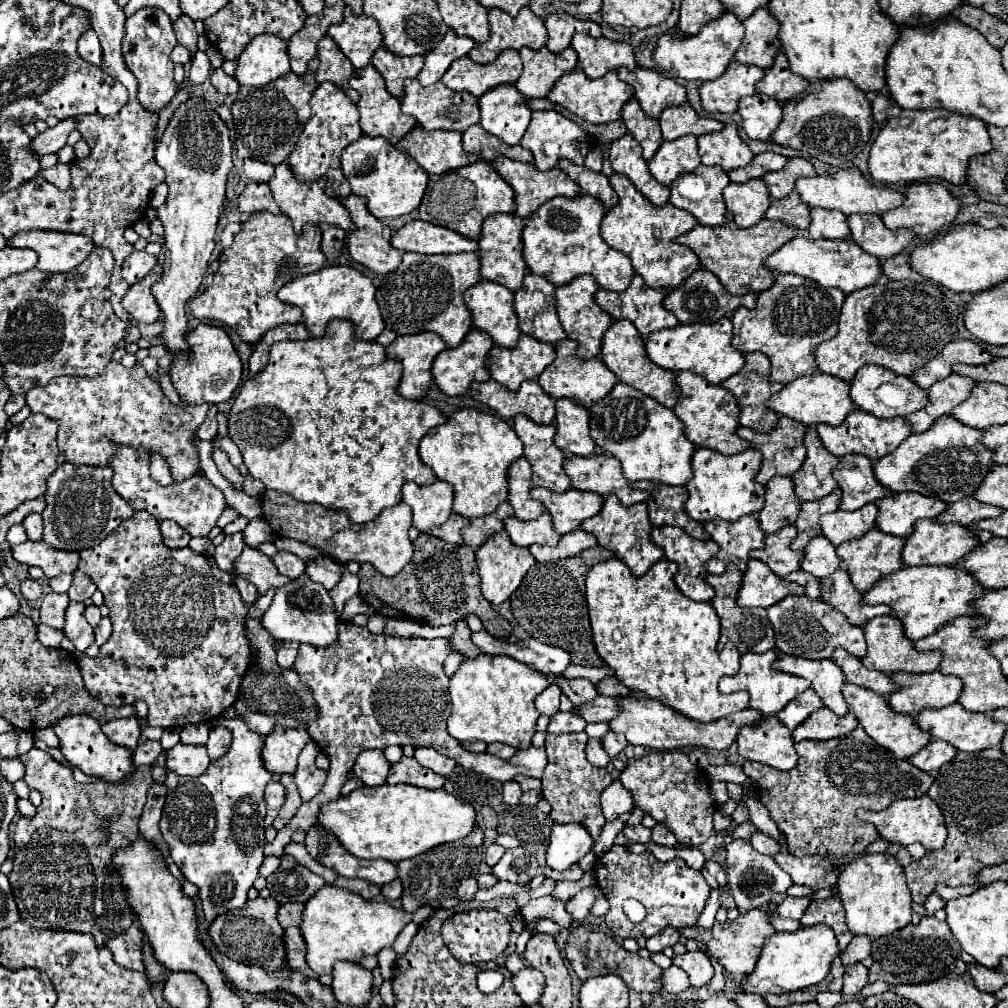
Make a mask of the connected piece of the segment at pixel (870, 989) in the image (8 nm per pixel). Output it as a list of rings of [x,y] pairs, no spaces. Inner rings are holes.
[[[877,981],[874,983],[868,983],[860,993],[862,994],[863,1000],[865,1000],[865,998],[868,998],[869,996],[881,994],[888,990],[889,984],[883,981]]]

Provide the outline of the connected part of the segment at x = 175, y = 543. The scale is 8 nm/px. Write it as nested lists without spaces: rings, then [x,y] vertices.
[[[163,520],[159,524],[159,528],[161,528],[161,534],[163,534],[163,544],[167,548],[185,548],[191,540],[191,536],[181,526],[173,524],[171,520]]]

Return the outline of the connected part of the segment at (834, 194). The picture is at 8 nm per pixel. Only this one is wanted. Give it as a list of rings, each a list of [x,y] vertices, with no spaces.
[[[843,168],[837,170],[835,174],[825,174],[825,176],[815,176],[815,178],[801,178],[797,180],[797,192],[801,196],[801,200],[815,208],[827,208],[827,210],[839,210],[843,214],[883,214],[889,212],[897,206],[903,204],[905,196],[897,190],[891,190],[887,186],[875,186],[873,182],[865,180],[859,168]]]

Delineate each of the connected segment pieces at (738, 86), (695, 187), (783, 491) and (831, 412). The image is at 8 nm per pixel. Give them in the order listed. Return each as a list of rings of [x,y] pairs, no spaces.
[[[731,62],[723,76],[713,82],[703,82],[699,88],[701,108],[707,114],[735,112],[737,100],[755,94],[755,84],[763,78],[763,68]]]
[[[699,166],[695,172],[683,174],[671,184],[669,202],[691,212],[703,226],[725,224],[727,206],[723,202],[723,188],[729,176],[723,168]]]
[[[773,478],[765,486],[765,506],[759,514],[759,524],[765,534],[773,534],[785,526],[795,524],[801,500],[797,500],[795,484],[791,478]]]
[[[815,372],[811,376],[801,376],[797,380],[785,384],[781,392],[777,392],[769,398],[769,408],[775,410],[779,416],[789,416],[789,418],[805,422],[809,426],[819,424],[819,422],[839,426],[845,420],[845,416],[855,408],[851,396],[849,396],[849,390],[851,390],[849,382],[843,382],[841,378],[833,378],[823,372]]]

